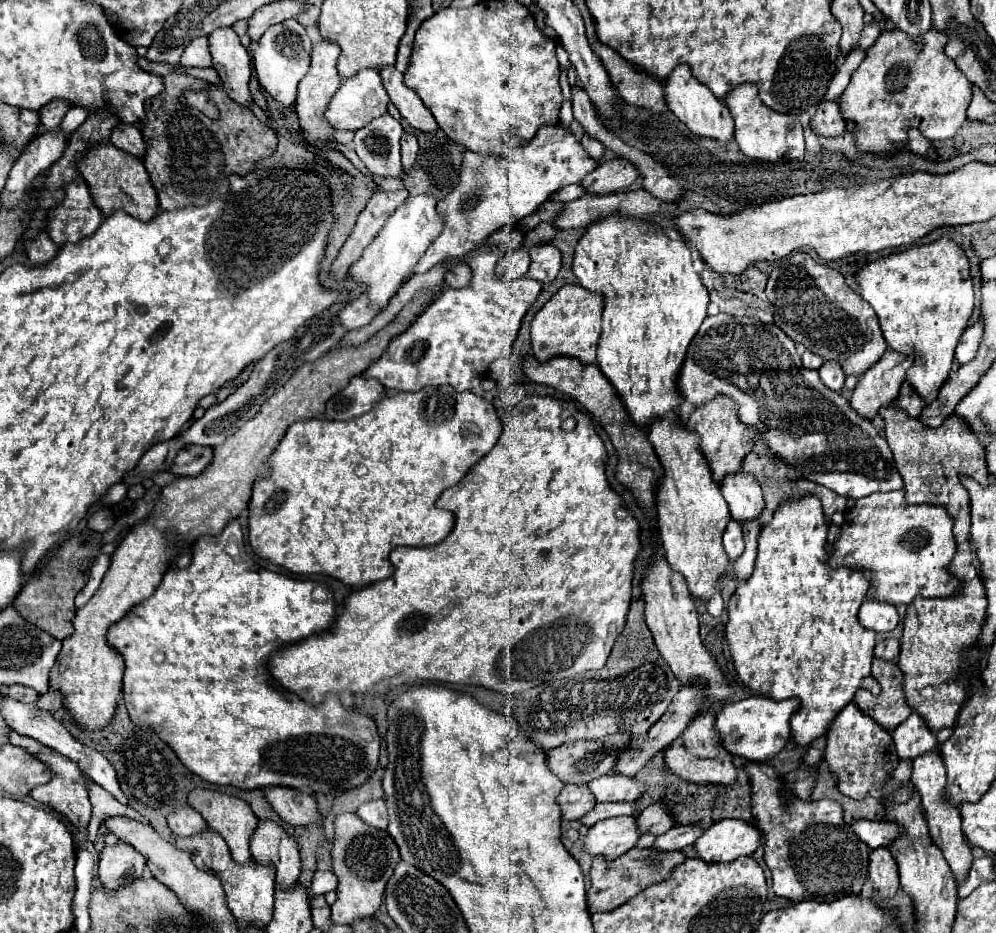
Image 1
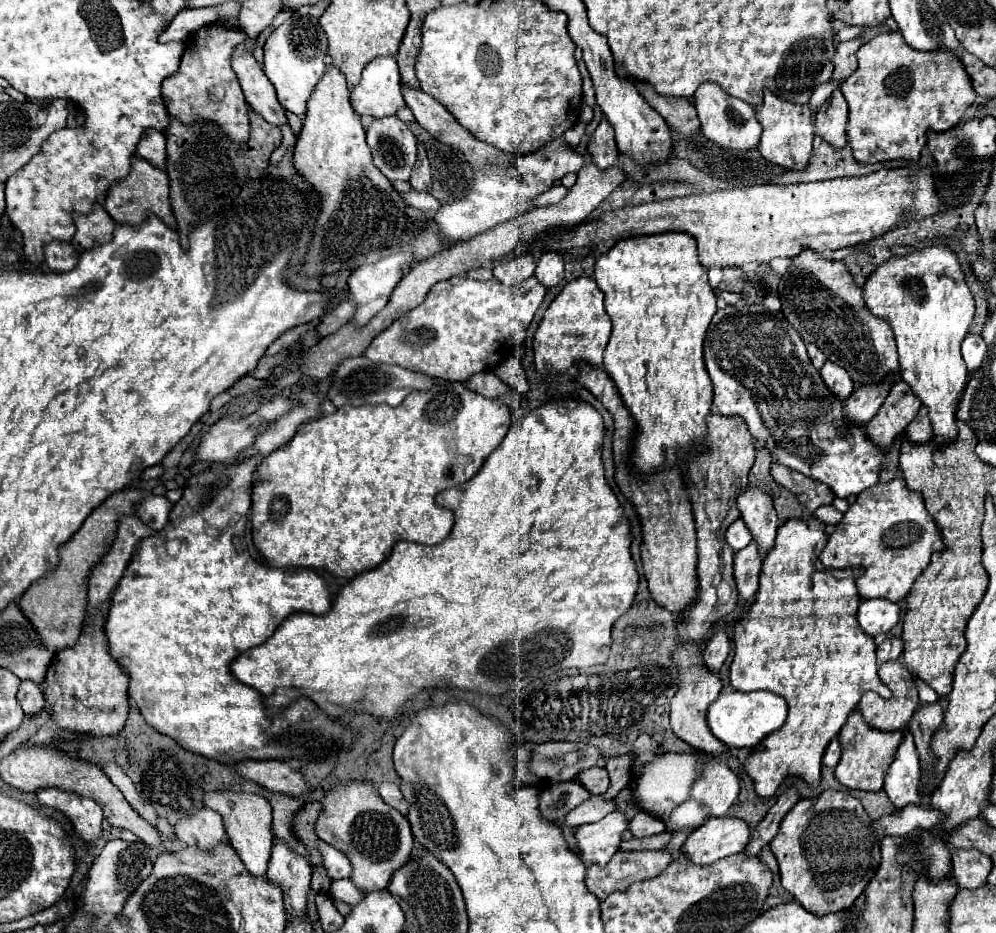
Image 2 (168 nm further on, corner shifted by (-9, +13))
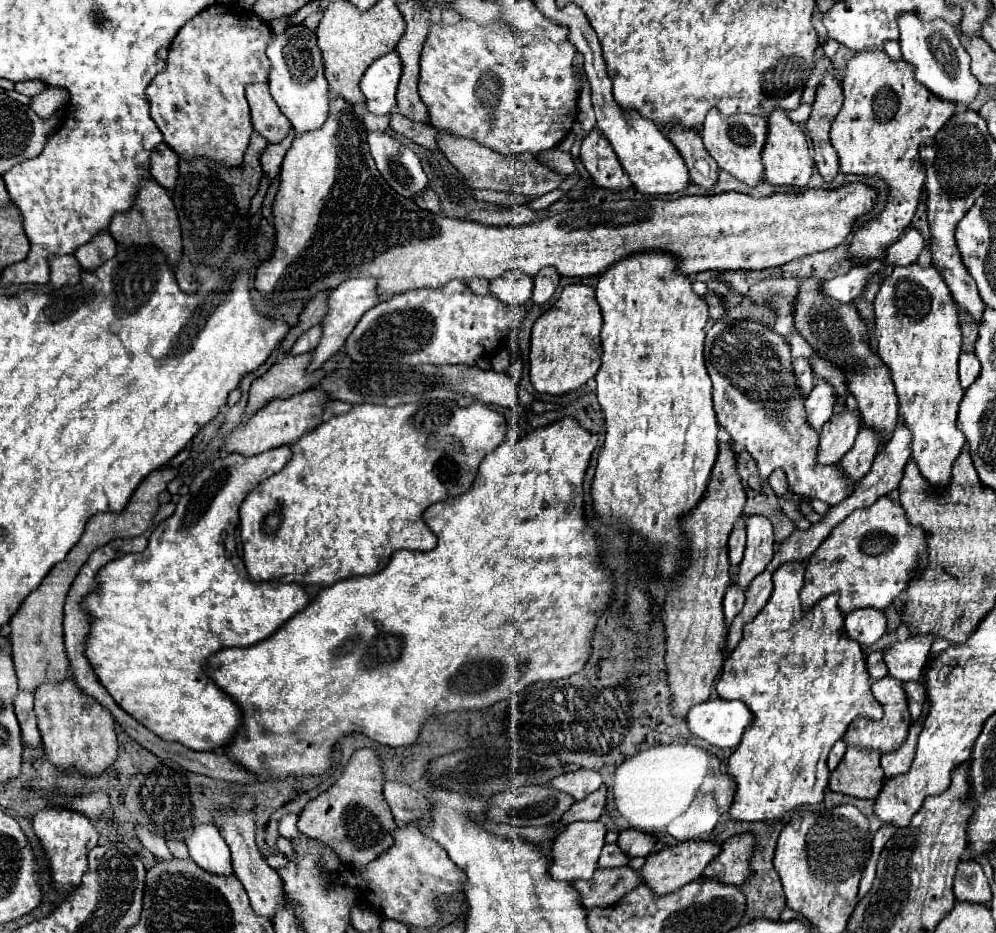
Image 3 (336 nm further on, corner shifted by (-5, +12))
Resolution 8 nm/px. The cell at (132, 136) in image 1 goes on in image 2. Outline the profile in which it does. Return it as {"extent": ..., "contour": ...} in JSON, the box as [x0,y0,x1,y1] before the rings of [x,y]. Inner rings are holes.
{"extent":[137,129,165,167],"contour":[[[147,129],[147,133],[143,133],[137,145],[137,155],[147,159],[155,167],[163,167],[165,165],[165,135],[161,131]]]}

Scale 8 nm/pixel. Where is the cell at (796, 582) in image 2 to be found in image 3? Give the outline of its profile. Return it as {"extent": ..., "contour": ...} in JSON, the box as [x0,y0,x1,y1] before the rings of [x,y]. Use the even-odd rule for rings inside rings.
{"extent":[717,562,883,826],"contour":[[[787,562],[783,564],[775,574],[773,574],[773,596],[767,602],[767,606],[757,614],[757,618],[753,618],[749,624],[745,624],[743,628],[743,638],[737,644],[737,648],[733,652],[729,652],[729,656],[725,658],[723,664],[723,674],[717,682],[717,694],[723,700],[741,700],[753,714],[753,724],[743,732],[743,740],[741,744],[735,748],[735,752],[729,756],[727,762],[727,774],[735,780],[737,790],[735,790],[735,800],[729,808],[729,816],[731,820],[741,820],[741,822],[767,822],[769,826],[773,826],[775,822],[779,822],[783,818],[785,812],[799,808],[803,804],[819,804],[825,798],[825,790],[829,784],[829,770],[827,770],[827,754],[831,750],[831,746],[843,738],[843,734],[847,732],[849,724],[853,722],[853,718],[859,716],[867,716],[871,720],[881,720],[883,718],[883,708],[879,706],[879,702],[875,702],[873,694],[871,694],[871,686],[869,686],[869,674],[867,674],[867,664],[865,664],[865,654],[861,650],[861,646],[857,642],[851,642],[845,634],[843,634],[843,614],[837,608],[837,594],[831,594],[827,598],[823,598],[821,602],[817,602],[811,610],[803,612],[801,602],[799,602],[799,590],[803,586],[803,562]]]}

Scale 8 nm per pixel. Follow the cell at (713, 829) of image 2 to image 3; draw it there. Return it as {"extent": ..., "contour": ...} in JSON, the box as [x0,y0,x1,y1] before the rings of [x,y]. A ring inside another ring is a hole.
{"extent":[639,842,719,896],"contour":[[[683,842],[677,846],[667,846],[657,854],[649,854],[643,868],[639,870],[645,886],[655,894],[655,896],[663,896],[663,894],[671,894],[675,890],[679,890],[681,886],[697,880],[705,866],[719,854],[719,846],[711,844],[711,842]]]}

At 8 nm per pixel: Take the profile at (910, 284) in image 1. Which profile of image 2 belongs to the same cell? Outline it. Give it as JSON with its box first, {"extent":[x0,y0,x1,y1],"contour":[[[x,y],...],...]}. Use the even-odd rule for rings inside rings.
{"extent":[863,247,975,443],"contour":[[[925,247],[903,257],[891,257],[883,265],[877,265],[877,269],[865,279],[863,299],[873,315],[891,323],[899,351],[901,379],[907,381],[921,403],[929,407],[929,419],[935,433],[933,439],[937,443],[953,441],[957,437],[955,411],[967,381],[967,367],[963,365],[961,357],[961,341],[965,339],[975,313],[975,299],[965,281],[959,257],[951,251],[951,247]]]}

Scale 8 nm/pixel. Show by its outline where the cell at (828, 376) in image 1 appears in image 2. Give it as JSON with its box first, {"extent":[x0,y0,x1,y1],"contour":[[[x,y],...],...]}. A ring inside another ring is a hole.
{"extent":[821,361,853,399],"contour":[[[825,361],[825,365],[821,367],[821,377],[825,381],[825,385],[841,399],[847,399],[853,391],[853,381],[851,377],[847,377],[847,371],[831,361]]]}

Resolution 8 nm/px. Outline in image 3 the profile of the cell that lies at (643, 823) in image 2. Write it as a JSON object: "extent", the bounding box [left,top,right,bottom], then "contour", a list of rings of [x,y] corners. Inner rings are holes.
{"extent":[617,830,655,856],"contour":[[[623,830],[619,832],[619,840],[617,840],[617,846],[627,854],[627,856],[647,856],[653,848],[655,840],[645,834],[645,832],[639,832],[639,830]]]}

